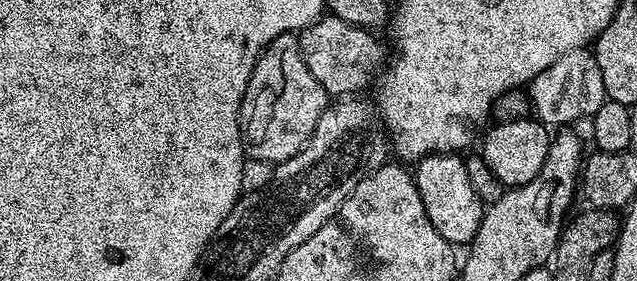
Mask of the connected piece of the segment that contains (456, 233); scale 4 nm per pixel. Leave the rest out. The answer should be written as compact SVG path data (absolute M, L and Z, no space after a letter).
M431 153L416 162L415 180L423 199L423 207L427 211L427 219L431 219L431 227L435 227L435 231L439 231L439 235L443 235L443 239L447 239L450 245L468 246L479 231L483 203L479 195L475 195L471 179L467 179L464 160L452 153Z

